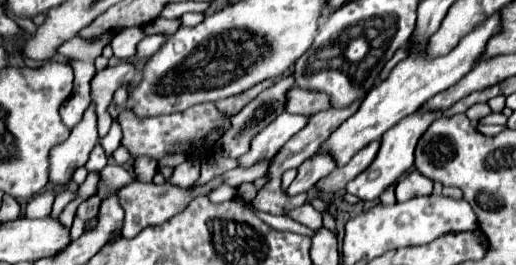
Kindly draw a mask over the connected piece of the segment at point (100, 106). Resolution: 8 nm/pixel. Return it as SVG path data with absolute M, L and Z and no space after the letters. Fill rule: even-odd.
M127 62L107 66L93 76L93 80L91 80L91 102L95 104L95 112L97 112L100 139L107 135L112 125L109 104L113 100L115 90L119 86L131 82L133 76L135 76L135 66L127 64Z

